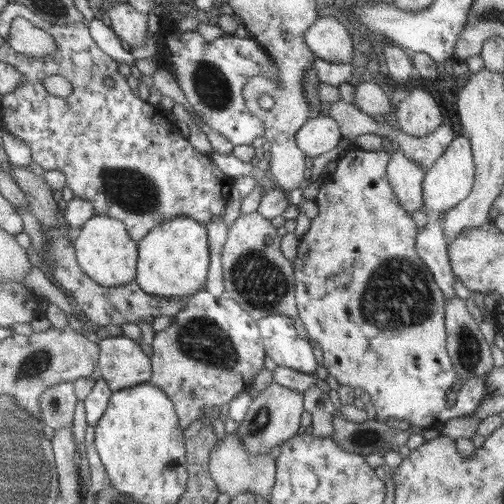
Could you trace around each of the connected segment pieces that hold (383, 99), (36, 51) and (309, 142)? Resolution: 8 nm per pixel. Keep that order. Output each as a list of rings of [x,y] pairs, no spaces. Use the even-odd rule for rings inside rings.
[[[356,82],[353,92],[353,104],[362,112],[373,116],[382,114],[386,116],[394,108],[390,103],[390,92],[388,88],[376,84],[376,82]]]
[[[21,17],[14,18],[6,45],[30,59],[42,59],[56,49],[56,42],[48,32],[38,29]]]
[[[328,115],[310,117],[296,132],[295,140],[306,157],[318,157],[332,151],[341,141],[339,124]]]

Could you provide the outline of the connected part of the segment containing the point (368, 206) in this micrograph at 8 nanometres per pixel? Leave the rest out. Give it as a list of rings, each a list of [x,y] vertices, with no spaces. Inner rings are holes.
[[[350,147],[336,160],[337,168],[334,172],[326,172],[323,175],[323,185],[320,187],[315,203],[319,206],[319,213],[316,218],[311,219],[308,232],[299,239],[296,258],[293,260],[293,273],[295,276],[295,303],[298,316],[308,332],[309,340],[314,340],[324,351],[323,365],[329,371],[330,376],[336,378],[339,384],[350,387],[363,388],[369,394],[370,411],[372,417],[385,421],[387,418],[406,420],[414,426],[422,429],[430,428],[435,422],[446,422],[456,416],[471,415],[476,407],[488,396],[489,392],[485,387],[485,376],[471,376],[470,378],[459,378],[454,372],[451,358],[447,353],[447,334],[445,327],[445,303],[442,291],[436,285],[433,274],[418,256],[415,249],[417,235],[416,223],[402,208],[397,196],[392,190],[387,175],[387,164],[390,162],[390,153],[383,149],[374,152],[365,152],[355,147]],[[460,382],[461,388],[456,392],[454,405],[448,406],[446,396],[452,392],[452,384]]]

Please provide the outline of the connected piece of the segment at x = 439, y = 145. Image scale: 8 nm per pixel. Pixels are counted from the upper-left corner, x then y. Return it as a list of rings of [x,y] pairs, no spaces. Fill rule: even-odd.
[[[444,121],[434,132],[422,138],[404,134],[399,128],[392,129],[387,123],[378,124],[378,131],[395,144],[404,156],[419,164],[426,171],[444,155],[446,148],[456,138],[456,132]]]

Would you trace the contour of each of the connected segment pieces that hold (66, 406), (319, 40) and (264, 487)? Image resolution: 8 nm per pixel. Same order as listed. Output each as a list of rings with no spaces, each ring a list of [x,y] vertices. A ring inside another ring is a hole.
[[[59,382],[51,384],[39,398],[42,425],[54,430],[67,428],[72,432],[74,408],[76,408],[76,393],[73,383]]]
[[[330,16],[320,17],[305,33],[308,49],[317,58],[335,64],[353,63],[353,40],[348,30]]]
[[[237,431],[220,439],[217,447],[209,454],[212,480],[215,481],[219,493],[227,494],[231,498],[245,493],[269,498],[274,487],[276,469],[275,459],[270,453],[250,454],[237,436]]]

